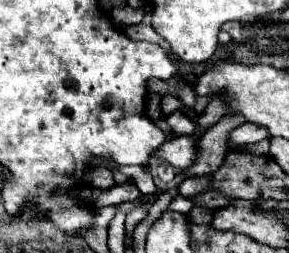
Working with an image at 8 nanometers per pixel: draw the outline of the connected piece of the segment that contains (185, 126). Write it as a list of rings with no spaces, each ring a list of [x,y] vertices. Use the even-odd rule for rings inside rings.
[[[177,110],[170,114],[166,121],[170,125],[172,131],[180,135],[192,134],[196,128],[195,123],[182,113],[181,110]]]

